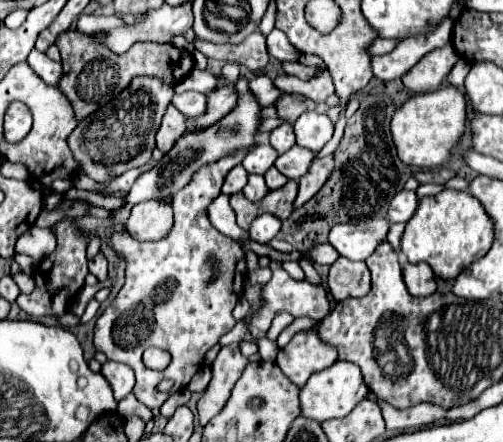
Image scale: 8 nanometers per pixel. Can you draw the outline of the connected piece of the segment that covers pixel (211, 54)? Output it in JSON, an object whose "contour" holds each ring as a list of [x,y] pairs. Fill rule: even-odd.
{"contour":[[[259,31],[245,37],[239,45],[219,45],[219,43],[193,39],[193,47],[209,59],[237,61],[237,63],[249,67],[253,73],[261,73],[269,61],[267,47],[265,47],[265,35]]]}

